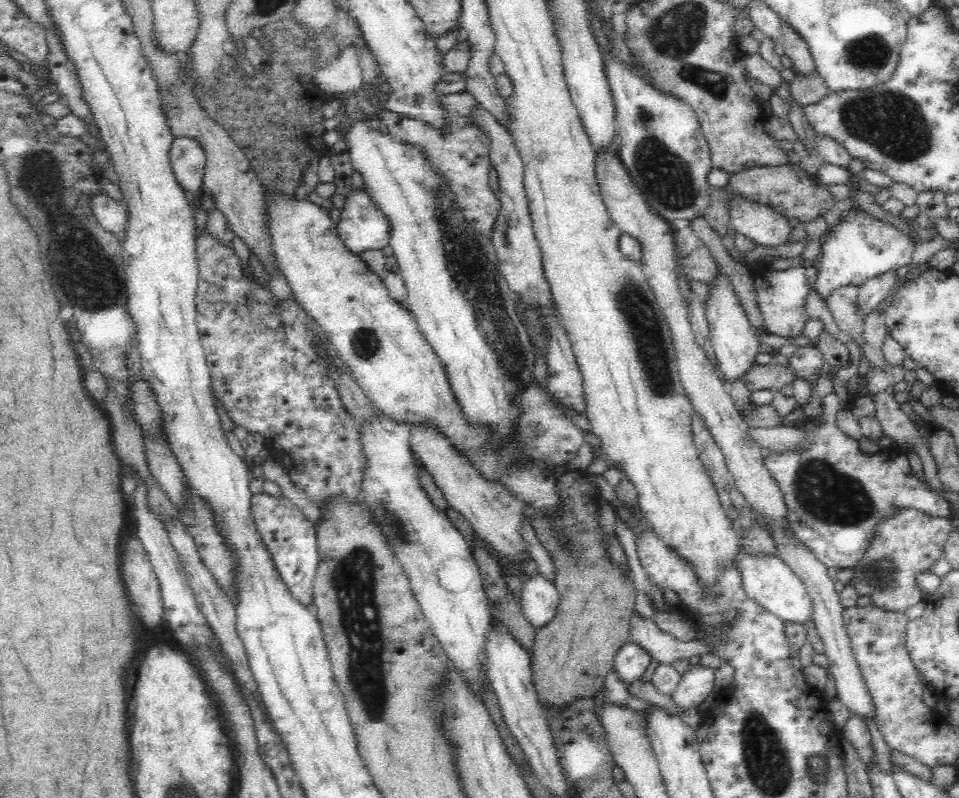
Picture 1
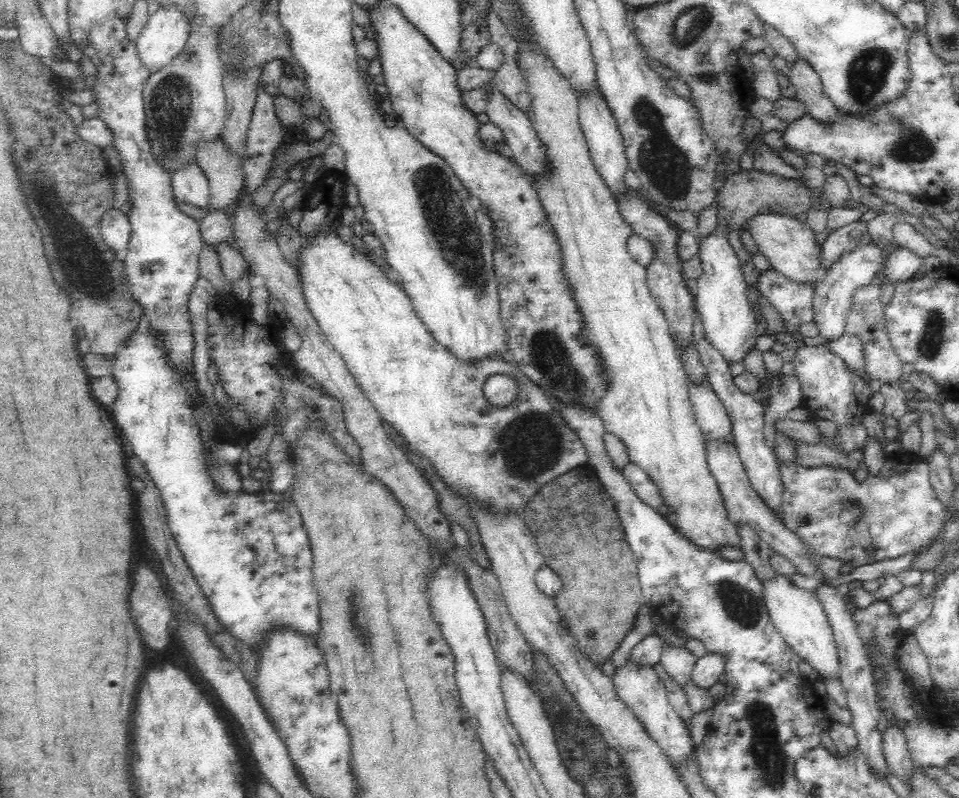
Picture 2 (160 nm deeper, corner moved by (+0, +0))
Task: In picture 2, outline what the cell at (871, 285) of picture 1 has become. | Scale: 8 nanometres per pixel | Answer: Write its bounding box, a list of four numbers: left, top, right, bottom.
[884,247,922,289]

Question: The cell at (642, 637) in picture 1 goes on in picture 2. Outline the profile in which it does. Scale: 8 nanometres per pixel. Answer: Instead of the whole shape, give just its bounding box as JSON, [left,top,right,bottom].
[659,645,697,688]

